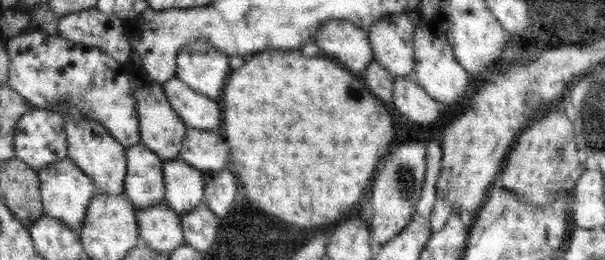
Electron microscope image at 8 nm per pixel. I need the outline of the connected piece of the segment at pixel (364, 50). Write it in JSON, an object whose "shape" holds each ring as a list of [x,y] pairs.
{"shape":[[[330,20],[320,26],[316,34],[315,44],[320,50],[328,54],[332,60],[339,60],[348,71],[360,76],[374,60],[374,54],[368,39],[367,30],[359,28],[347,20]]]}

